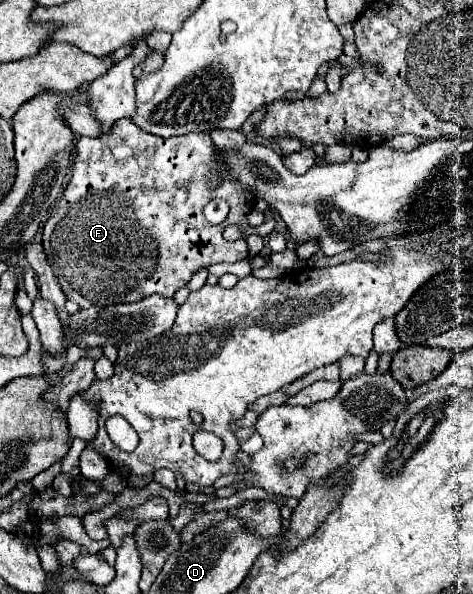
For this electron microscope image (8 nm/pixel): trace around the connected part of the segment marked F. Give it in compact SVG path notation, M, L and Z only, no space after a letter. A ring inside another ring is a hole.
M129 119L115 123L113 131L105 137L81 137L75 145L73 175L65 187L61 199L51 209L51 217L43 227L43 249L49 265L69 301L75 301L81 309L117 303L135 303L153 293L173 297L177 289L185 287L193 273L201 267L213 263L235 263L249 255L245 241L229 243L223 239L223 229L227 225L239 225L245 235L269 235L275 221L265 221L261 227L251 227L247 215L255 207L255 197L245 191L237 179L223 175L221 185L211 189L205 183L205 175L215 169L215 145L207 133L189 133L179 137L161 139L149 135L133 125ZM177 183L189 183L187 187L177 187ZM211 199L225 199L229 203L229 215L221 225L209 225L203 207Z

